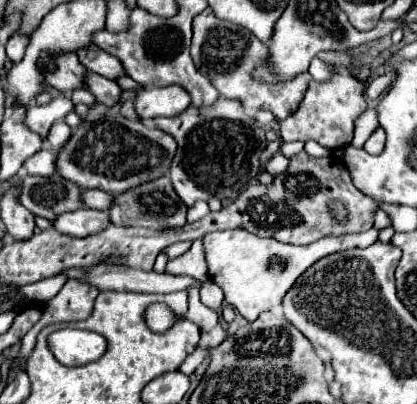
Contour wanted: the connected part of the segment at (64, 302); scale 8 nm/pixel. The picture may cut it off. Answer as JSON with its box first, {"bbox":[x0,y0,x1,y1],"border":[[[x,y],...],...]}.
{"bbox":[17,281,98,361],"border":[[[66,281],[64,287],[60,289],[60,293],[52,301],[48,301],[46,307],[42,309],[40,321],[24,335],[20,357],[17,359],[22,361],[30,355],[30,351],[34,349],[34,343],[36,343],[36,335],[40,333],[40,329],[44,325],[72,323],[72,321],[88,319],[92,315],[96,297],[98,297],[98,289],[90,289],[90,285],[86,285],[82,281]]]}

